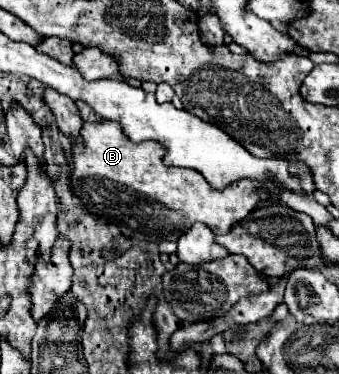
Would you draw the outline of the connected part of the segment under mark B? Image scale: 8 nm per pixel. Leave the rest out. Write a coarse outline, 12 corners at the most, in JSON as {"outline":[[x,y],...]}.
{"outline":[[85,121],[73,193],[125,237],[227,233],[267,197],[163,165],[155,141]]}

